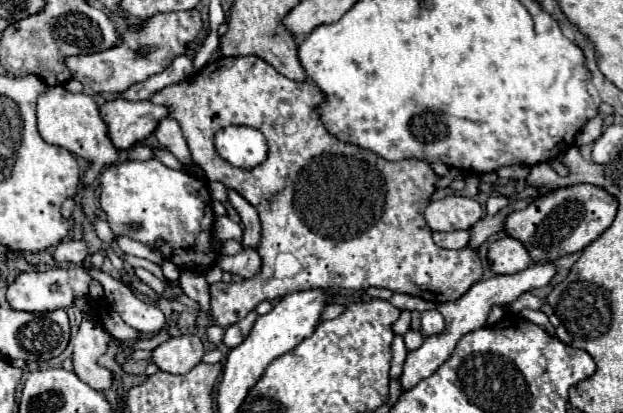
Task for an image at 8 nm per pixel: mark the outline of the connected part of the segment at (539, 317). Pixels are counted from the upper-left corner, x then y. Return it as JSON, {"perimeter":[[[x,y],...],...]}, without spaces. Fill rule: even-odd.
{"perimeter":[[[526,308],[526,310],[522,310],[520,312],[520,316],[522,318],[526,318],[528,322],[534,322],[534,324],[538,324],[538,326],[542,326],[548,334],[554,334],[554,326],[548,322],[548,316],[544,314],[544,312],[540,312],[540,310],[530,310],[530,308]]]}

